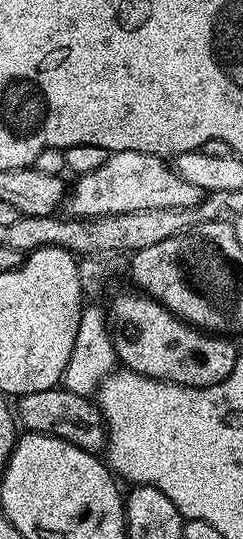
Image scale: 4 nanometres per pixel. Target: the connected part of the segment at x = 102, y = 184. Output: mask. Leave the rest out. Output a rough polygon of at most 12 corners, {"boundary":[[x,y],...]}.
{"boundary":[[108,153],[65,206],[93,219],[188,210],[204,191],[164,159]]}

